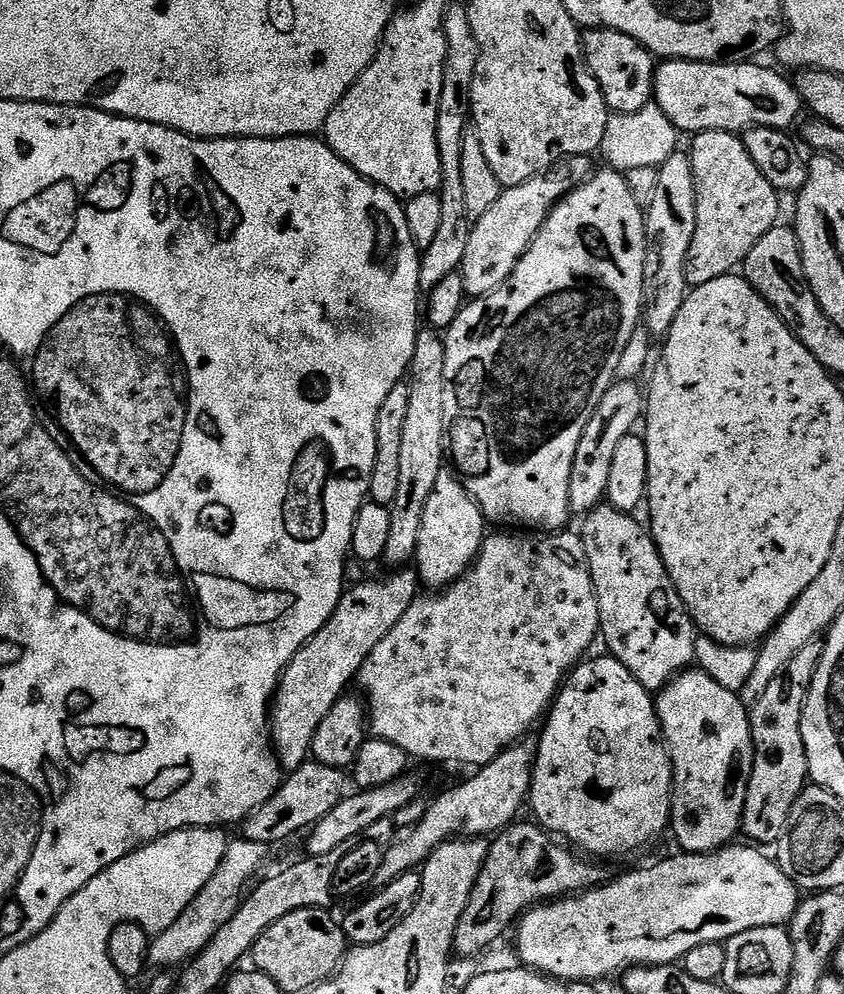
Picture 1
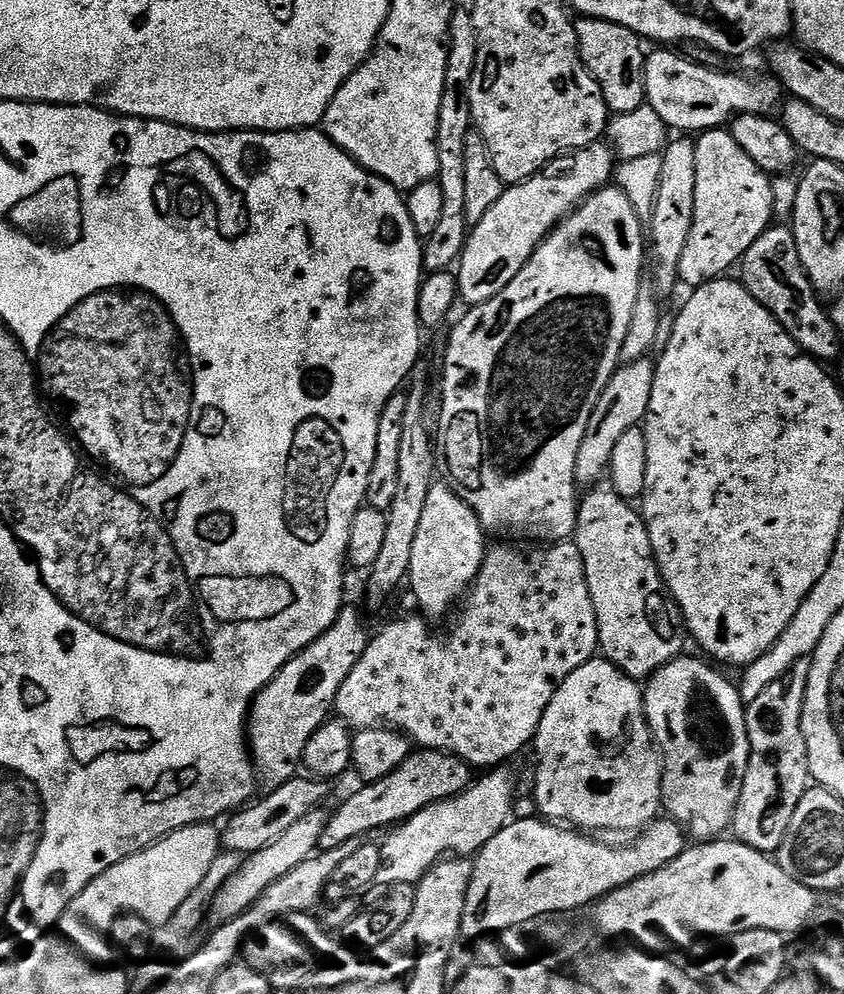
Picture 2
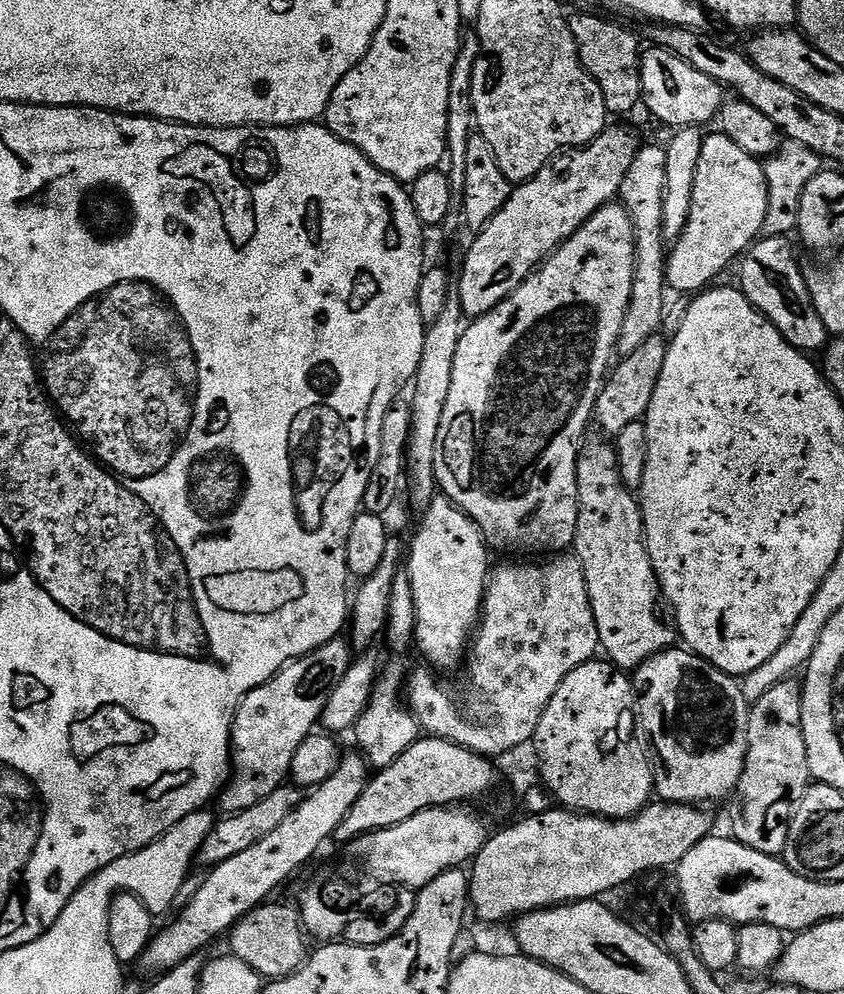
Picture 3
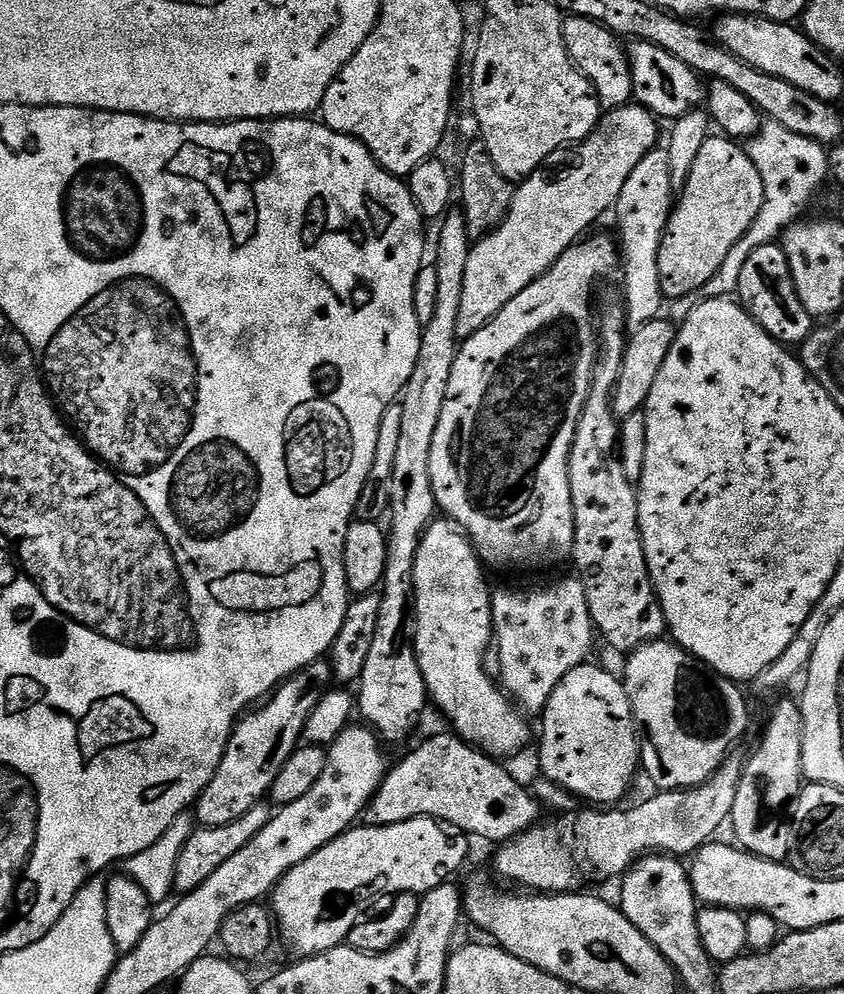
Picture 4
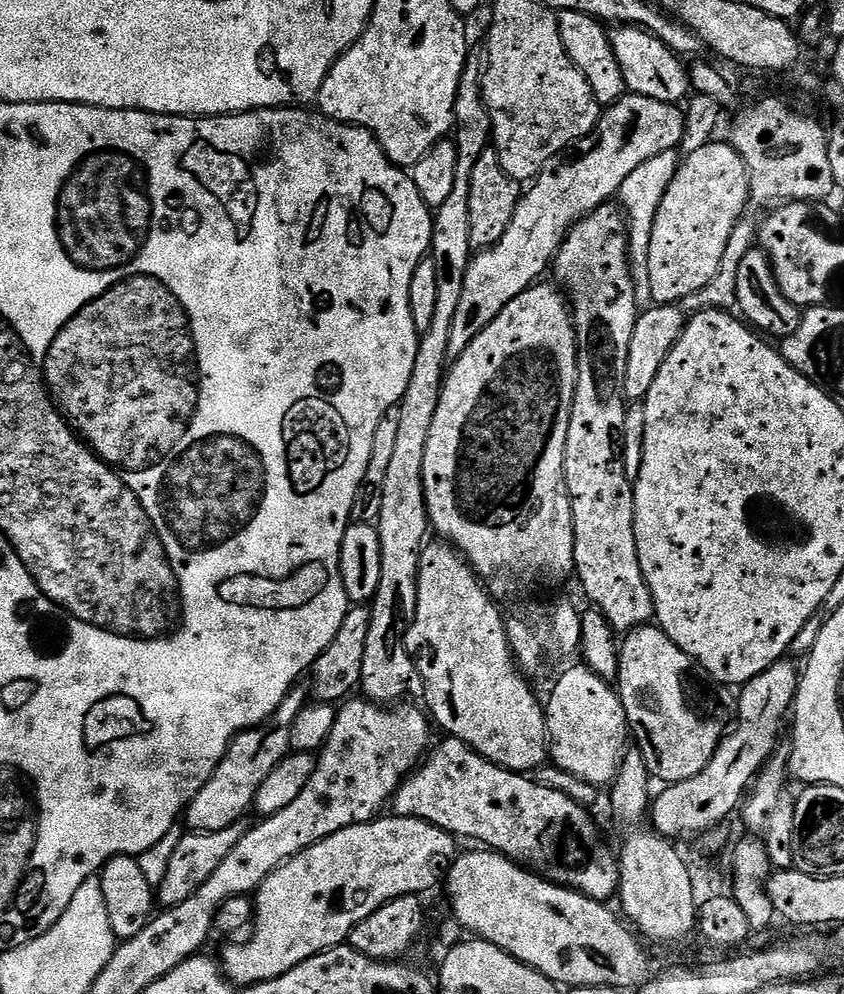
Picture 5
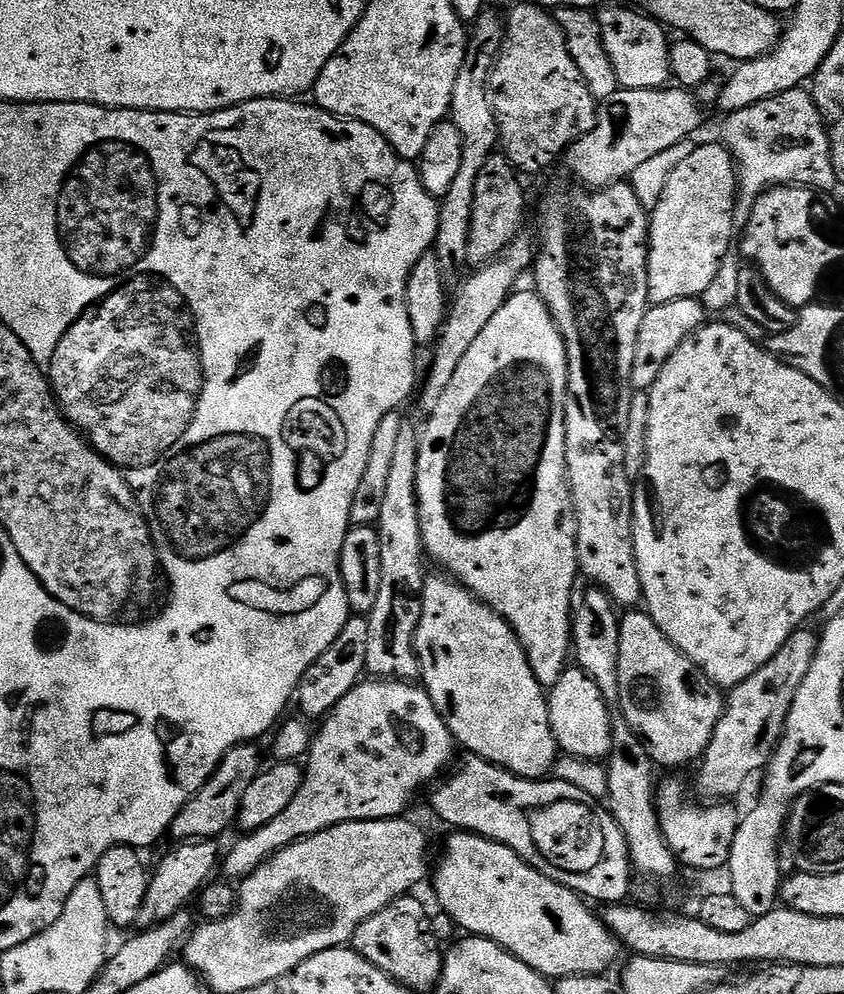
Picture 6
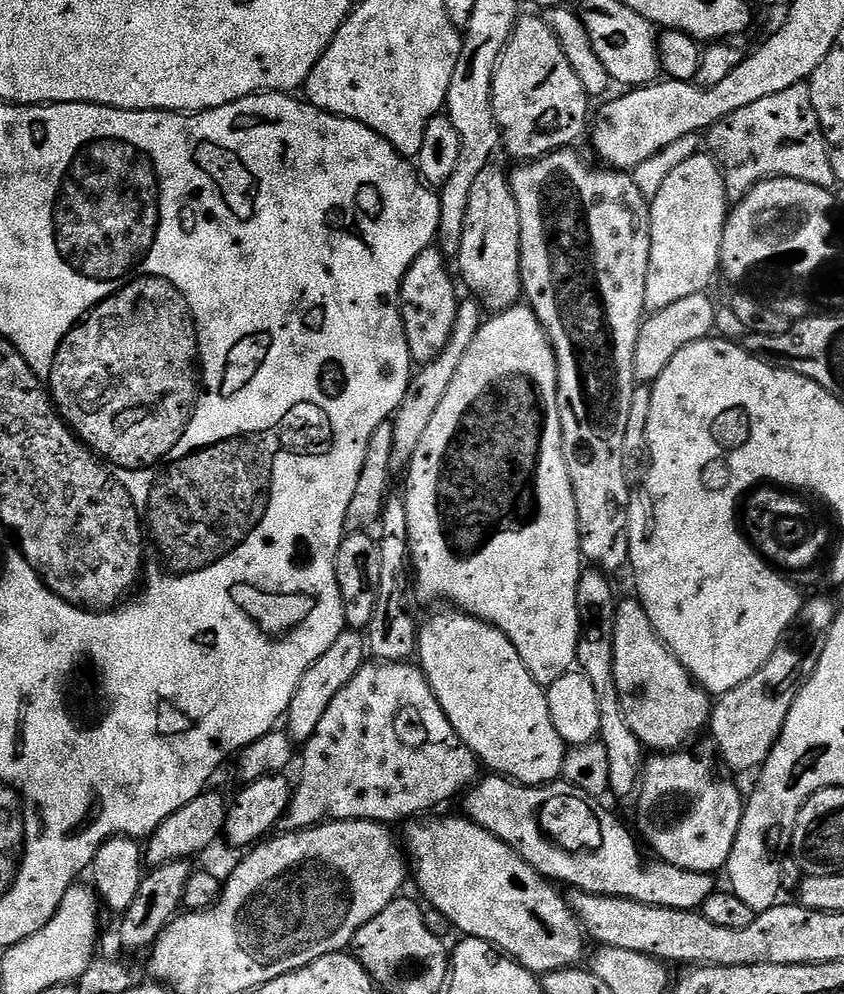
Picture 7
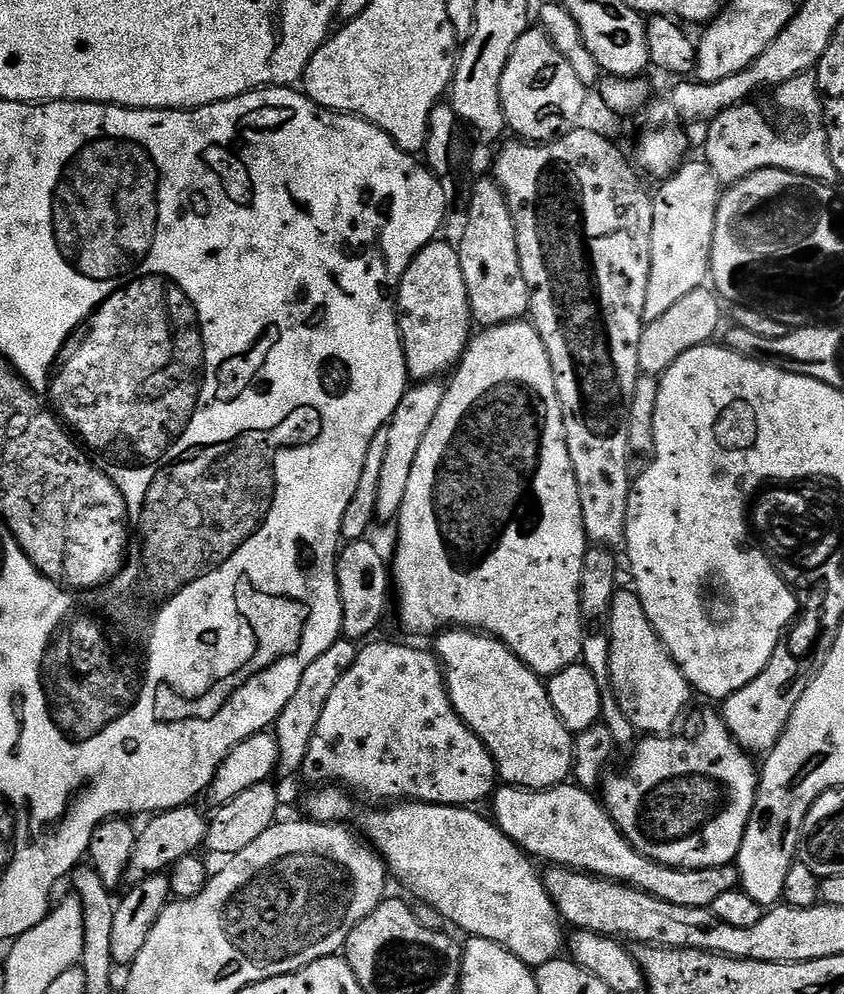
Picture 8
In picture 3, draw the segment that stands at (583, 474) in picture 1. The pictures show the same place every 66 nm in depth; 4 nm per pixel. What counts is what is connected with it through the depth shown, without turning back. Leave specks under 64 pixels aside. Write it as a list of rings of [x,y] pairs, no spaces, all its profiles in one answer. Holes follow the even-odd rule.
[[[651,336],[642,342],[642,346],[638,346],[638,350],[634,350],[634,354],[623,357],[609,371],[604,389],[596,399],[594,413],[595,427],[597,424],[608,435],[605,437],[615,438],[622,430],[626,430],[626,426],[639,424],[647,417],[650,398],[654,398],[654,386],[658,386],[658,374],[662,374],[662,366],[666,362],[667,349],[668,340],[664,336]]]

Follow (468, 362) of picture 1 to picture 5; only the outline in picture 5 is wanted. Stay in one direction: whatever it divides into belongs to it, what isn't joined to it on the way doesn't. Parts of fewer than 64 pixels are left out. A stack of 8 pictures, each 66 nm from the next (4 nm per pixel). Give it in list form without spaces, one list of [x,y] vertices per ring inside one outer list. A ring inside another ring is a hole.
[[[537,283],[526,289],[447,369],[444,377],[444,388],[440,391],[438,410],[434,414],[434,426],[430,426],[430,442],[426,442],[426,462],[424,463],[424,493],[428,507],[428,519],[433,533],[441,541],[447,542],[468,561],[476,575],[480,577],[485,588],[497,601],[505,602],[511,596],[520,596],[531,588],[552,588],[573,575],[574,562],[574,522],[572,507],[564,481],[564,455],[566,438],[570,430],[570,414],[574,406],[574,396],[578,386],[580,358],[576,342],[576,327],[572,324],[572,313],[565,293],[551,283]]]

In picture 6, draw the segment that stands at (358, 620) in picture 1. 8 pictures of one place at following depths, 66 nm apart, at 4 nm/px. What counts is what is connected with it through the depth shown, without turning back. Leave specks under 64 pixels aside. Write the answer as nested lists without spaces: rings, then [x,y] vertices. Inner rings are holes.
[[[252,742],[238,744],[225,754],[224,761],[216,767],[212,779],[206,781],[202,790],[198,790],[198,794],[194,794],[190,802],[186,802],[178,818],[174,818],[170,829],[173,841],[216,840],[231,824],[237,823],[242,794],[246,794],[246,786],[250,786],[250,782],[254,782],[254,778],[262,771],[260,752],[256,747]]]

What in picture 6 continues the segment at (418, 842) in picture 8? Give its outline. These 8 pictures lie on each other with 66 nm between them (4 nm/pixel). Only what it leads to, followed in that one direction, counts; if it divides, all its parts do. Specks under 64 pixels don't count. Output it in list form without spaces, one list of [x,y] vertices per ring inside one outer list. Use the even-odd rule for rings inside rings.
[[[456,830],[451,833],[452,837],[444,844],[444,857],[440,860],[440,865],[435,865],[434,876],[436,872],[436,896],[440,899],[439,907],[446,915],[455,922],[457,929],[463,930],[465,933],[481,936],[487,940],[493,940],[497,946],[511,952],[513,956],[517,956],[522,962],[526,962],[526,966],[533,968],[535,972],[540,973],[545,978],[563,978],[566,976],[598,976],[607,973],[607,968],[612,968],[616,964],[616,959],[622,953],[622,945],[615,936],[612,935],[610,929],[604,925],[603,919],[599,915],[596,916],[591,912],[589,905],[585,903],[582,897],[576,892],[571,892],[566,886],[562,886],[558,882],[554,882],[550,878],[546,878],[538,870],[534,870],[525,862],[518,854],[514,854],[514,850],[510,850],[506,846],[502,846],[493,840],[487,840],[481,836],[476,836],[472,832]]]

